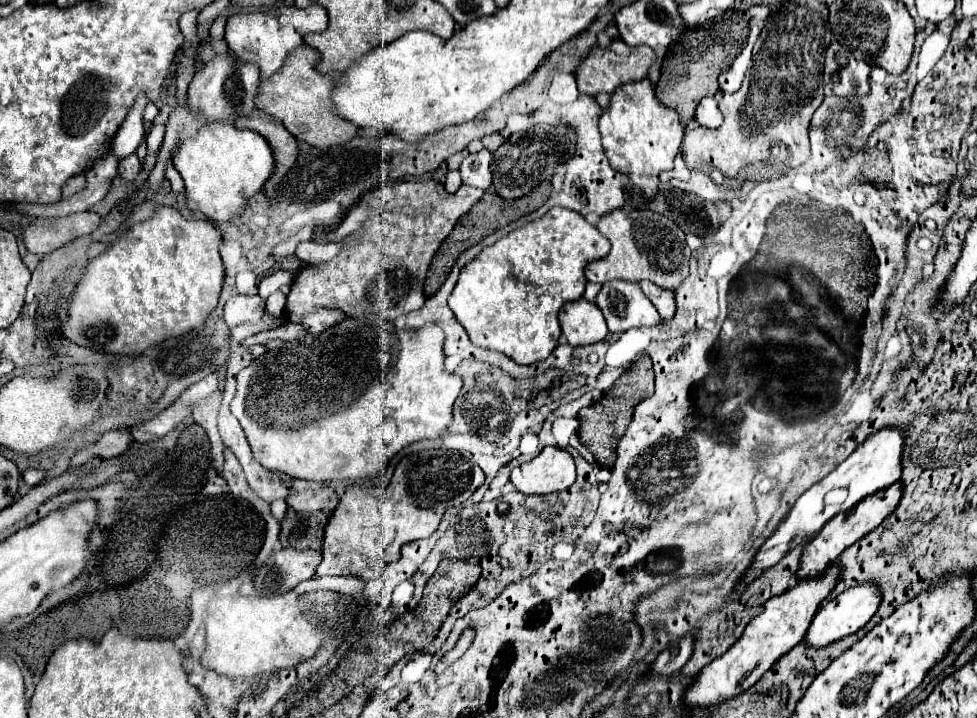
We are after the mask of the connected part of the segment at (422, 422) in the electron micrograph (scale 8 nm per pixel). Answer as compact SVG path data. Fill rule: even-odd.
M369 317L369 319L345 319L339 325L313 335L307 333L303 339L285 343L281 349L267 351L265 355L257 357L247 369L243 369L237 375L237 395L231 401L231 413L239 419L245 437L249 441L249 447L253 451L253 457L269 471L285 473L295 479L309 479L309 481L337 481L337 479L369 479L377 477L391 457L399 453L403 447L421 441L421 439L437 439L453 419L453 403L461 391L461 379L457 375L449 375L443 371L443 331L437 325L425 325L419 331L395 331L393 323Z

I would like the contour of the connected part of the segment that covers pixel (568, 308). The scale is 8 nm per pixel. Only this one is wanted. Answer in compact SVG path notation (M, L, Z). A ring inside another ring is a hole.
M585 299L563 305L559 311L559 323L563 339L571 347L599 343L609 333L603 321L603 313L599 313L599 307Z

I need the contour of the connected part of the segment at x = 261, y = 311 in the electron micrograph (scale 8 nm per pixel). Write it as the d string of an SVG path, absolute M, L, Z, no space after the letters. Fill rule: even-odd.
M233 295L225 303L223 319L229 327L237 327L241 323L255 323L265 315L265 301L259 295Z

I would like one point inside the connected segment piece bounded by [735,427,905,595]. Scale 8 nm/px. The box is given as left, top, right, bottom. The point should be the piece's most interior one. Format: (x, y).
(876, 462)

